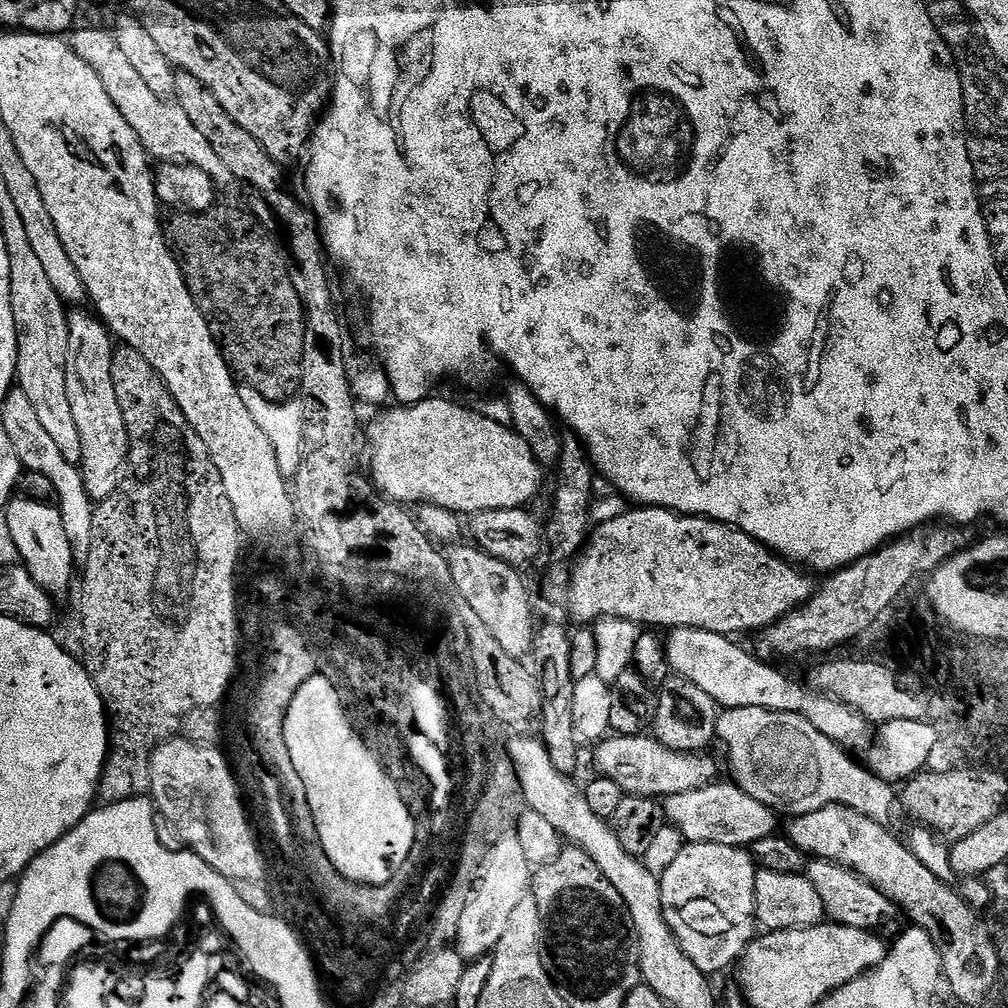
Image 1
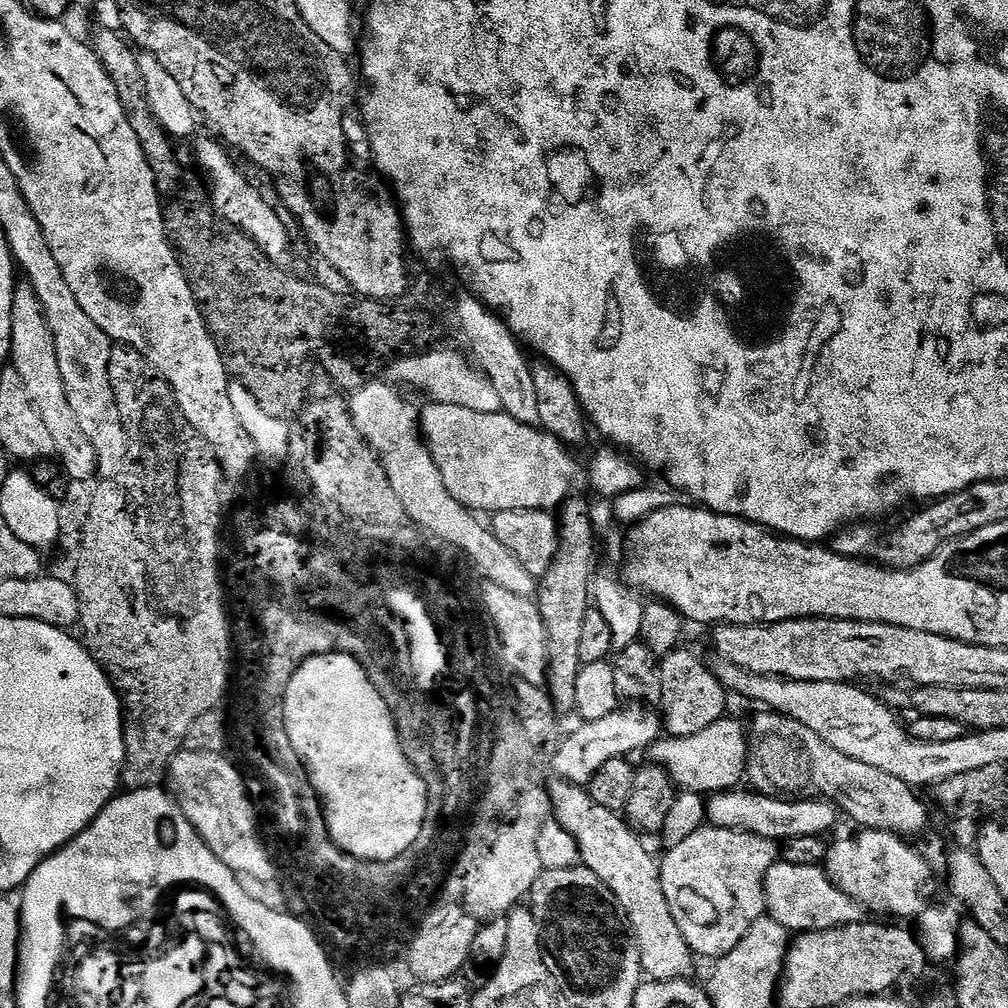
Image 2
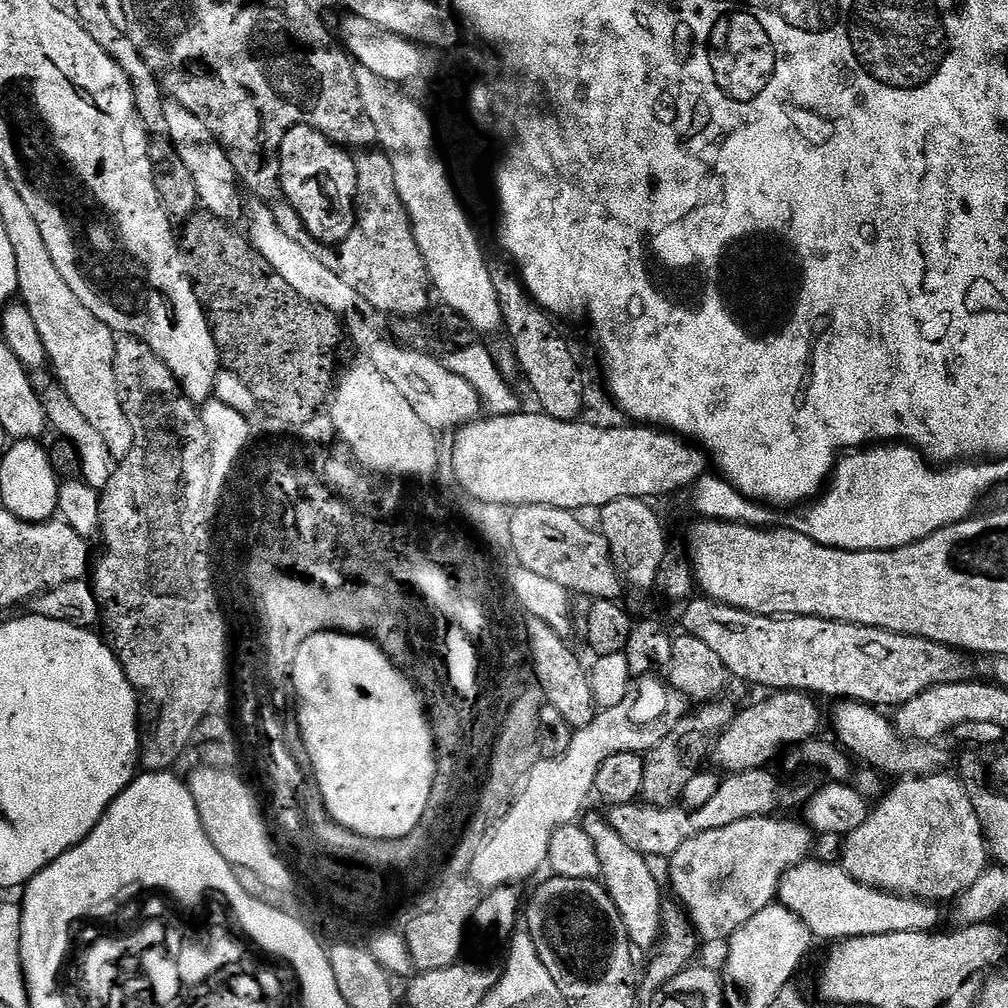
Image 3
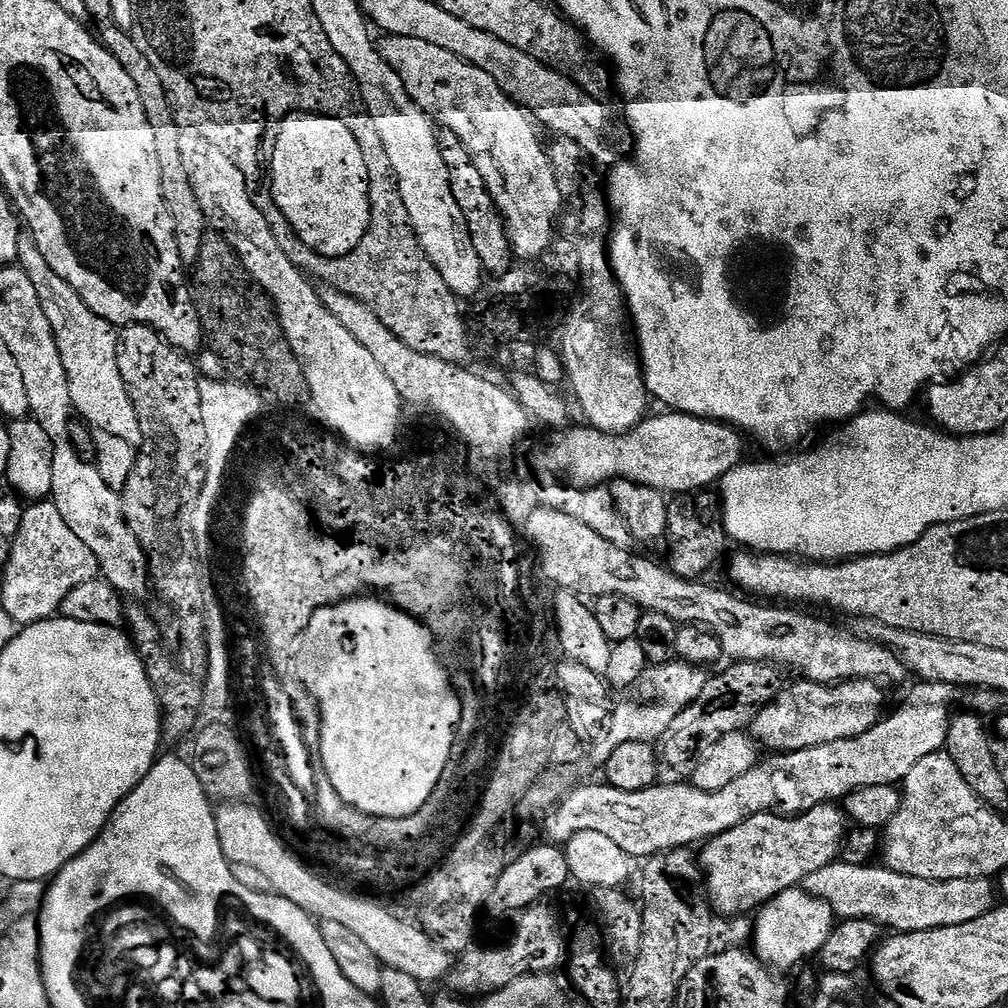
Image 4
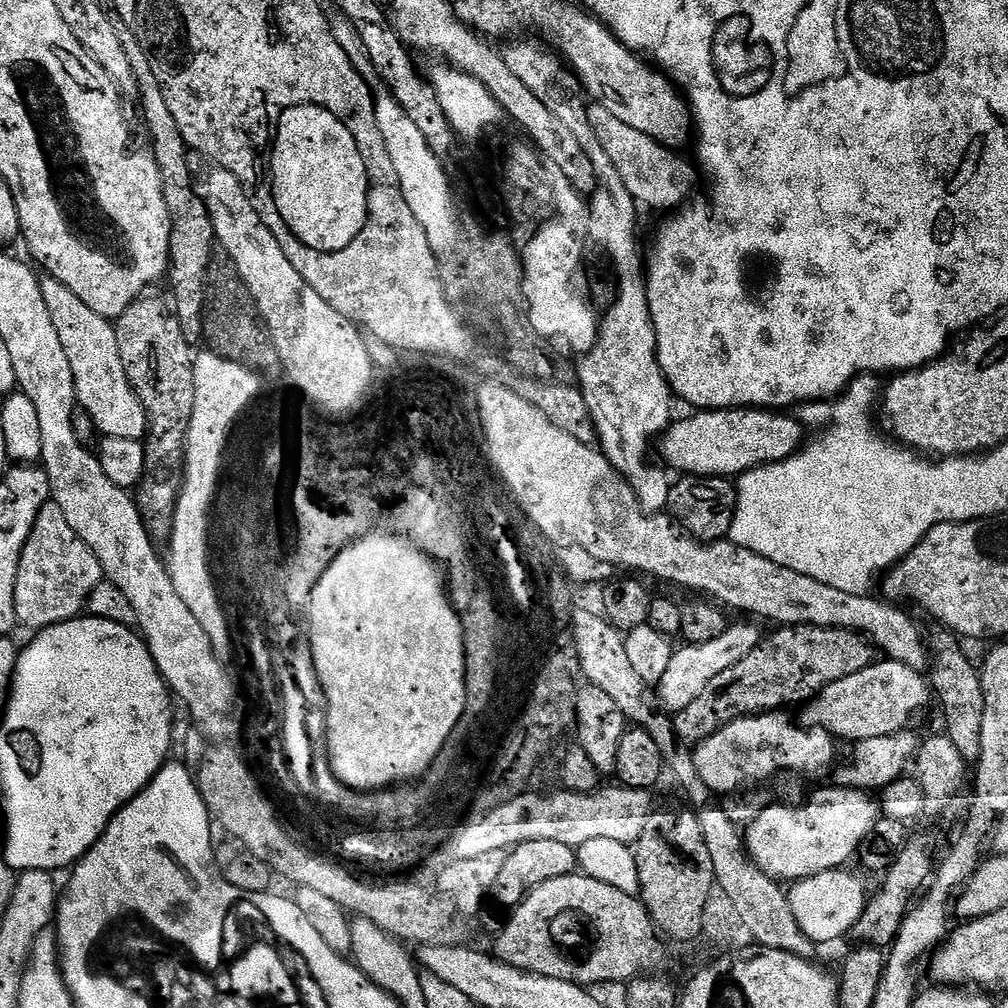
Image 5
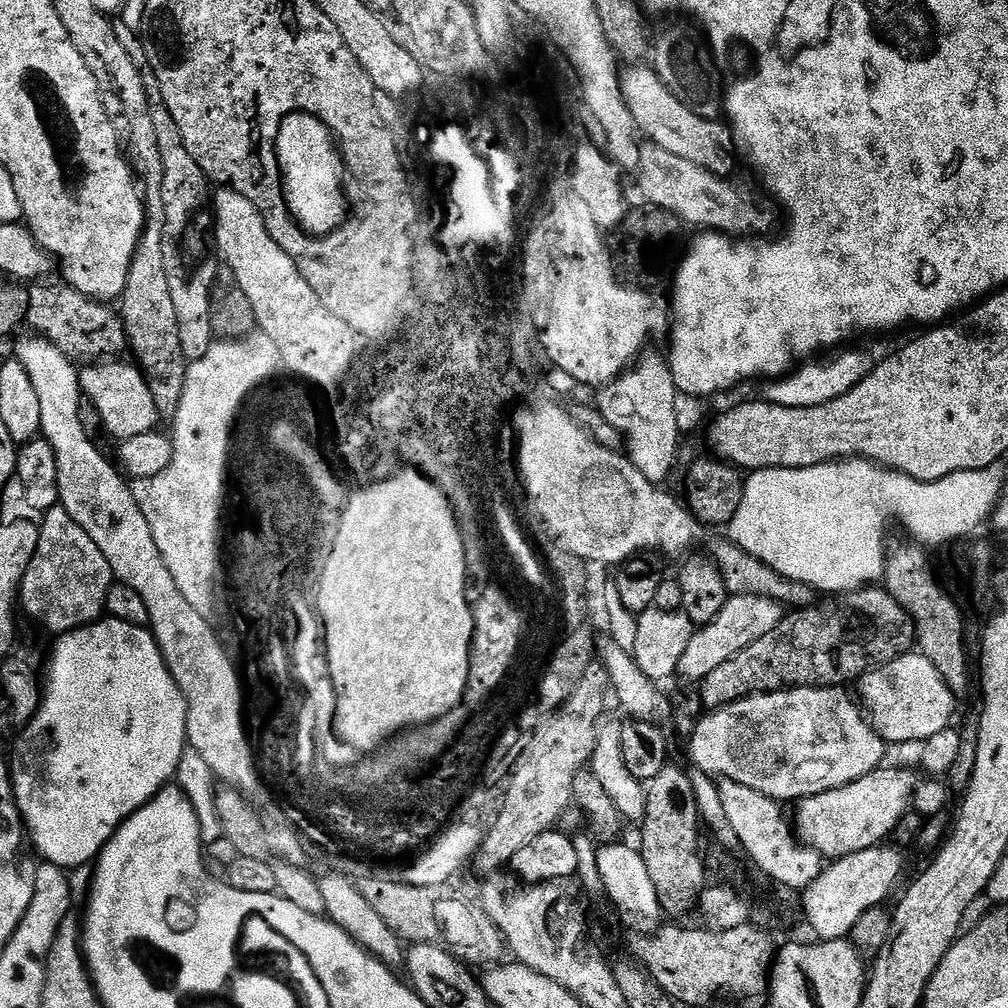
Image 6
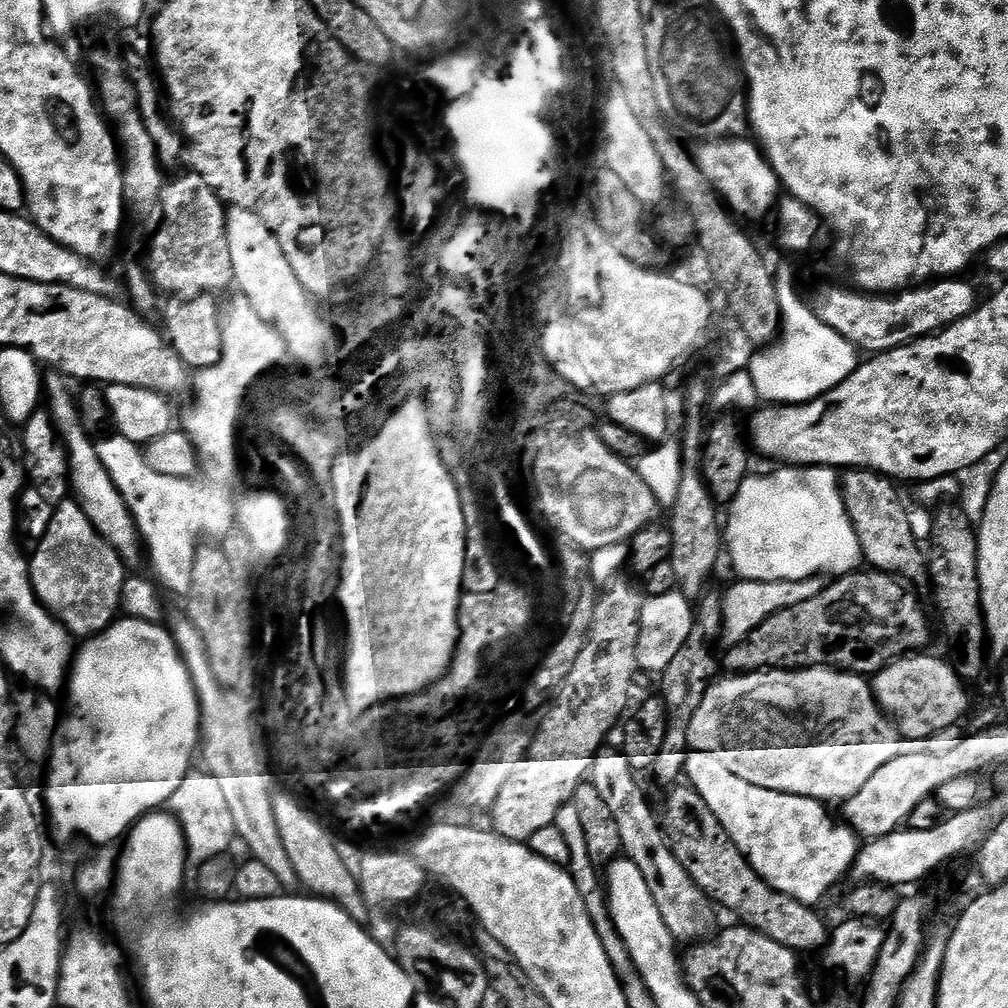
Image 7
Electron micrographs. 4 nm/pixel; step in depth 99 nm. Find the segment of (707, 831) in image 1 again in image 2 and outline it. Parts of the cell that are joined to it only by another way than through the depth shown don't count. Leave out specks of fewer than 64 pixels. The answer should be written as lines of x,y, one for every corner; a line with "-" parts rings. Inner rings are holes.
733,790
709,795
706,800
706,820
711,827
753,832
767,840
785,842
799,836
821,836
836,824
838,809
827,800
776,800
755,790

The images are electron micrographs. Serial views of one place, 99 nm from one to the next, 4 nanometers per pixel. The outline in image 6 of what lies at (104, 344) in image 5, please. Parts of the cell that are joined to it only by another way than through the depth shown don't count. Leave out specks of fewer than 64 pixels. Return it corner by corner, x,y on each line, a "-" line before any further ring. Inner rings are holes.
97,362
85,367
80,372
80,391
98,410
104,423
104,432
121,441
153,431
157,427
156,419
161,419
162,413
157,410
154,396
150,394
144,373
139,367
131,363
116,363
120,362

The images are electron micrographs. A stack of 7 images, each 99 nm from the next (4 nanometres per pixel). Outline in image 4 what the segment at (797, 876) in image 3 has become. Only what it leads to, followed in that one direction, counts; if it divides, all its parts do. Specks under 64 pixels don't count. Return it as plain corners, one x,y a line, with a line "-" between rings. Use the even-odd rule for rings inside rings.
833,862
822,870
814,870
802,881
802,888
815,898
832,907
833,913
840,920
873,920
874,923
891,930
893,933
921,932
922,930
938,930
946,926
962,926
962,922
974,922
974,918
982,918
998,903
998,892
993,881
988,878
954,878
953,880
927,880
903,876
883,866
872,868
868,864
848,865

